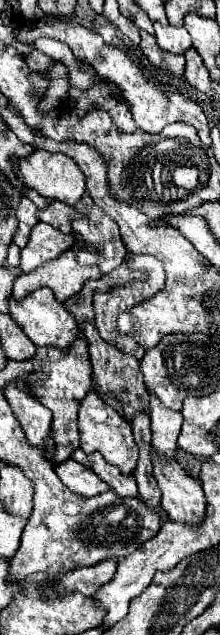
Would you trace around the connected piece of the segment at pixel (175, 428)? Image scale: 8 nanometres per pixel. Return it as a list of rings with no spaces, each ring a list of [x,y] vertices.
[[[148,390],[148,396],[150,396],[150,418],[152,418],[152,444],[154,444],[154,448],[158,450],[158,454],[162,454],[164,458],[174,458],[174,456],[176,456],[176,448],[178,448],[176,438],[178,438],[178,434],[180,434],[182,414],[180,414],[178,410],[170,410],[168,406],[164,406],[164,404],[154,396],[154,394],[150,394],[150,390]]]

